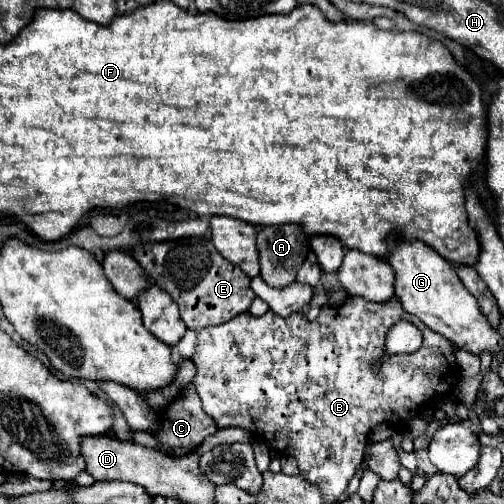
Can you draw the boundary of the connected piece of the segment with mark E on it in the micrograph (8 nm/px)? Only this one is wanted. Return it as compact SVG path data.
M190 236L168 242L154 242L152 250L142 244L132 250L132 256L138 260L144 272L152 276L156 284L160 284L160 288L170 292L170 296L180 306L182 320L196 332L206 326L218 326L226 320L232 320L236 314L246 312L254 300L248 276L224 260L208 238Z

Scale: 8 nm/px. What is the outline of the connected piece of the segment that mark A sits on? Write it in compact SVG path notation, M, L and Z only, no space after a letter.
M280 224L280 226L258 226L256 232L256 248L260 254L260 276L276 286L284 288L296 280L300 266L306 262L310 252L310 238L302 232L298 224Z

